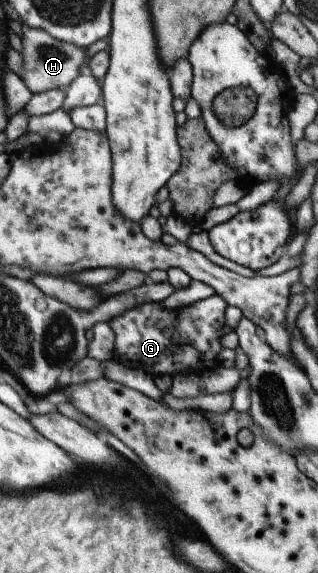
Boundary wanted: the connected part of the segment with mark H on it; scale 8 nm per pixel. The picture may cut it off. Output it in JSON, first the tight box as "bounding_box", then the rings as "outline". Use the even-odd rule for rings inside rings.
{"bounding_box":[19,28,85,94],"outline":[[[40,28],[31,29],[31,31],[25,33],[23,52],[19,53],[23,57],[21,79],[33,94],[58,88],[67,89],[83,73],[79,72],[79,65],[81,65],[81,61],[85,57],[85,48],[79,48],[74,44],[57,40]]]}

